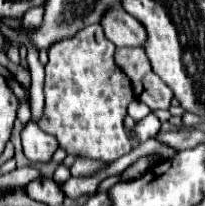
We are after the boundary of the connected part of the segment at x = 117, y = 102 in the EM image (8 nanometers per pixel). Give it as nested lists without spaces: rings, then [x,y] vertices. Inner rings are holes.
[[[89,25],[81,29],[73,39],[65,39],[55,43],[49,49],[49,63],[45,65],[45,113],[37,121],[37,125],[57,137],[59,147],[67,153],[77,153],[89,159],[101,159],[105,163],[113,163],[121,155],[133,149],[127,131],[123,127],[123,117],[127,113],[127,105],[133,99],[133,91],[129,85],[129,77],[115,67],[113,61],[115,47],[103,33],[101,25]]]

